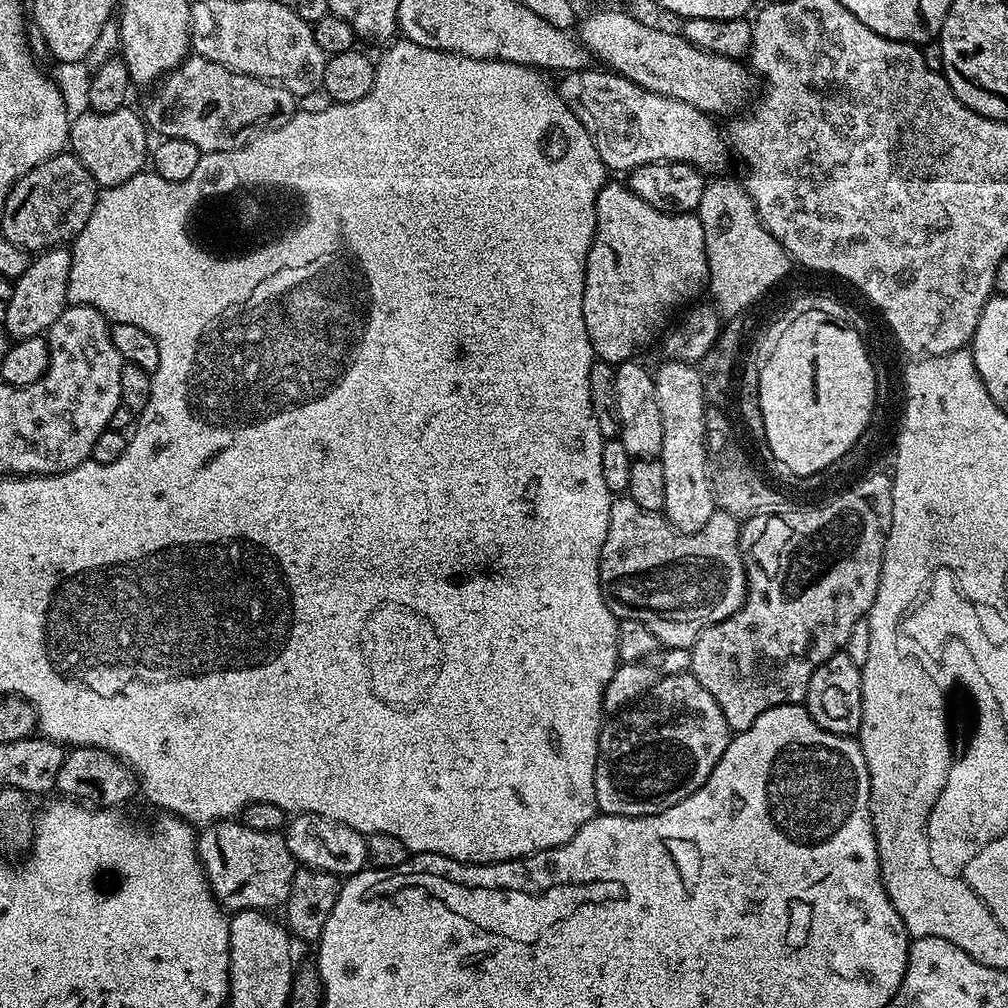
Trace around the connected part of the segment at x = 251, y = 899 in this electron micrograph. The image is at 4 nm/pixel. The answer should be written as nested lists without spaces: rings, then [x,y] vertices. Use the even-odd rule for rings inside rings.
[[[235,819],[218,820],[199,833],[196,851],[212,895],[229,913],[247,908],[273,910],[279,904],[287,905],[290,882],[294,882],[298,865],[280,832],[259,832]]]

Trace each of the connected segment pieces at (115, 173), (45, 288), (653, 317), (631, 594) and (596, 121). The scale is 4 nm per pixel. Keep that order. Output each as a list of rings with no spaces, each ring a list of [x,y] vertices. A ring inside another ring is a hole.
[[[125,106],[110,114],[84,110],[77,120],[75,117],[71,121],[68,130],[71,155],[77,156],[84,163],[101,189],[118,186],[145,171],[150,156],[150,132],[141,113],[131,112],[130,109],[131,107]]]
[[[67,247],[46,248],[33,255],[28,268],[15,277],[12,286],[10,306],[2,314],[2,327],[13,341],[25,340],[31,336],[44,336],[54,322],[58,322],[64,309],[68,307],[68,283],[70,282],[71,251]]]
[[[605,183],[603,190],[600,191],[596,199],[596,229],[594,230],[594,238],[588,251],[588,257],[586,258],[584,293],[582,294],[582,318],[586,322],[586,334],[590,338],[590,346],[596,360],[605,360],[606,363],[615,366],[623,364],[625,360],[633,359],[637,355],[635,352],[639,348],[646,347],[656,335],[659,337],[669,327],[673,317],[685,306],[691,305],[695,301],[692,299],[700,291],[702,293],[705,291],[707,283],[708,259],[706,258],[706,234],[702,230],[702,222],[699,215],[691,212],[663,212],[654,206],[650,206],[650,202],[642,202],[642,198],[638,198],[638,194],[634,194],[628,189],[627,183]]]
[[[626,494],[613,499],[610,506],[610,526],[606,530],[606,542],[602,546],[602,554],[600,555],[600,588],[604,591],[606,606],[615,614],[617,621],[633,620],[634,622],[642,622],[642,626],[646,626],[660,639],[661,645],[665,649],[691,649],[692,643],[698,638],[698,634],[702,634],[702,630],[706,630],[712,624],[722,622],[744,605],[744,598],[748,595],[748,579],[744,573],[744,554],[740,551],[741,527],[741,521],[737,517],[717,510],[712,513],[710,522],[706,522],[706,526],[702,526],[700,532],[685,534],[677,532],[663,515],[642,510],[642,506],[638,506],[638,502],[634,502]]]
[[[591,67],[583,68],[581,72],[566,72],[559,77],[558,91],[566,106],[582,122],[582,126],[590,134],[592,144],[598,150],[605,169],[621,174],[627,174],[632,169],[643,164],[660,164],[666,162],[682,162],[694,166],[699,172],[711,174],[720,172],[728,164],[730,145],[725,133],[716,129],[716,124],[709,113],[698,110],[678,98],[670,98],[662,94],[654,94],[633,80],[619,76],[611,70],[592,72]]]

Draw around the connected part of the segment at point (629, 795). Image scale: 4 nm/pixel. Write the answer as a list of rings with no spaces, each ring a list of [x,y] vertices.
[[[691,671],[679,672],[673,676],[667,674],[661,675],[657,679],[655,686],[647,694],[640,697],[634,706],[629,706],[615,713],[609,720],[612,721],[609,724],[607,721],[601,727],[600,741],[598,742],[596,806],[601,813],[610,816],[657,816],[662,810],[670,810],[670,806],[678,806],[678,802],[690,798],[690,794],[694,794],[694,790],[698,790],[704,785],[706,778],[714,770],[714,766],[718,766],[722,754],[726,754],[726,746],[730,739],[730,729],[726,718],[722,714],[722,706],[718,706],[718,702],[714,702],[710,690],[706,690],[706,686],[702,686],[702,682],[698,682],[698,678],[694,678]]]

